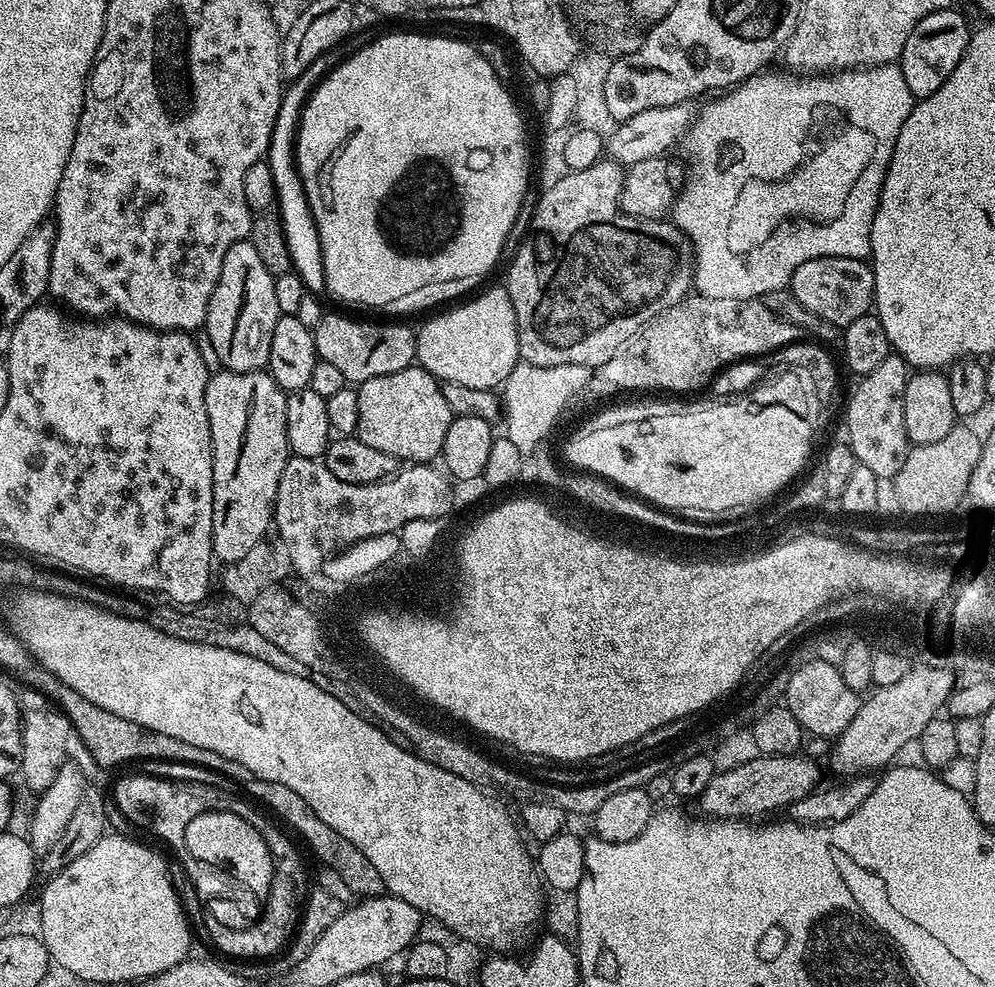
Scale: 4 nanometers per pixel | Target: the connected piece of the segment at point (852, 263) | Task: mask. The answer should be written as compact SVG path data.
M841 256L810 258L794 270L790 285L791 299L798 301L810 314L818 314L833 329L843 330L854 318L862 318L873 311L874 274L871 263Z

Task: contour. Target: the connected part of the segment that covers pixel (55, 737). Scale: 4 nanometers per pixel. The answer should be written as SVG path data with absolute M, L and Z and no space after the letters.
M24 690L19 693L20 733L22 734L22 754L19 775L34 794L41 794L54 782L58 770L69 759L68 743L73 743L72 723L53 700L40 692Z

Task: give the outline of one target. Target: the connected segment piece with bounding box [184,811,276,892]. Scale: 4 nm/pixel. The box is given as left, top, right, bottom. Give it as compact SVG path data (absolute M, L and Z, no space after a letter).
M218 811L198 814L198 818L186 826L184 840L188 848L196 852L196 856L204 856L204 860L216 860L216 864L228 864L228 868L233 868L244 884L252 884L256 892L264 892L264 888L273 884L276 867L272 865L270 850L262 834L258 834L258 830L254 830L254 826L250 826L238 814Z

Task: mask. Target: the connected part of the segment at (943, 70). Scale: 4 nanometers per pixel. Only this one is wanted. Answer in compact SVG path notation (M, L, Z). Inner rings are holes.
M956 8L926 14L926 18L922 18L918 26L914 26L914 34L906 38L906 46L898 61L902 78L906 78L906 86L910 86L913 98L917 101L924 100L930 94L934 94L934 90L938 90L938 86L942 86L942 82L946 82L950 74L954 74L954 66L962 62L969 35L968 20Z

